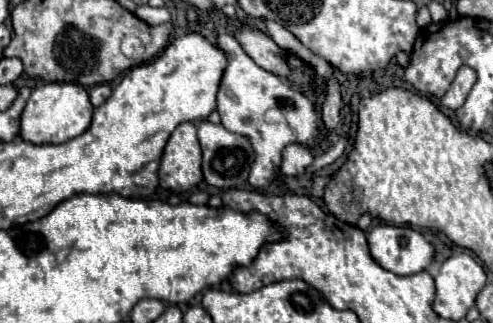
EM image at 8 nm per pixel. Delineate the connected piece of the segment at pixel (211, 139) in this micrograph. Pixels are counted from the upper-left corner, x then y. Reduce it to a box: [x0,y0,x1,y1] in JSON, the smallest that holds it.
[198,121,254,189]

